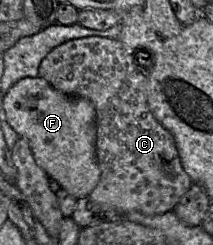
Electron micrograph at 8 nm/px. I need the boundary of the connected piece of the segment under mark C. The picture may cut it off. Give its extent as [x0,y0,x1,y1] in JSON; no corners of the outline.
[38,36,193,215]

